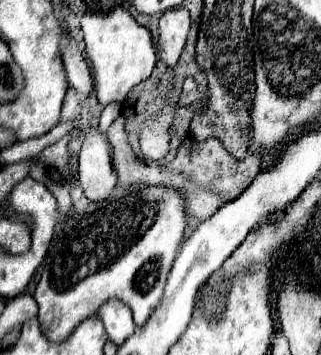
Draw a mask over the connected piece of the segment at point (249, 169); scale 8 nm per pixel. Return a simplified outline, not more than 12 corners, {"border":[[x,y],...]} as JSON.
{"border":[[120,115],[108,129],[122,187],[170,187],[186,212],[210,218],[260,171],[218,139],[186,137],[164,167],[132,151]]}

